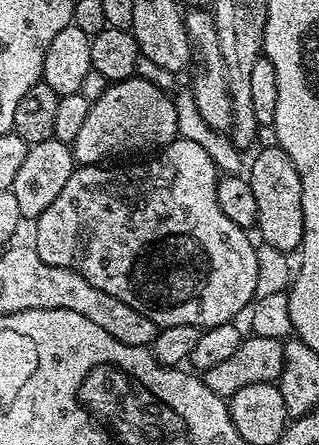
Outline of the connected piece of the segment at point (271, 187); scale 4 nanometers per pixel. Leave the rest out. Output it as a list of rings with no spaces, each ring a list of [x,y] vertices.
[[[277,149],[256,150],[257,158],[253,161],[249,173],[247,169],[247,180],[251,191],[255,191],[255,211],[257,212],[256,232],[261,232],[260,240],[264,244],[275,247],[287,255],[300,250],[301,240],[303,239],[303,183],[299,179],[299,171],[295,171],[295,163],[291,163],[288,155]]]

